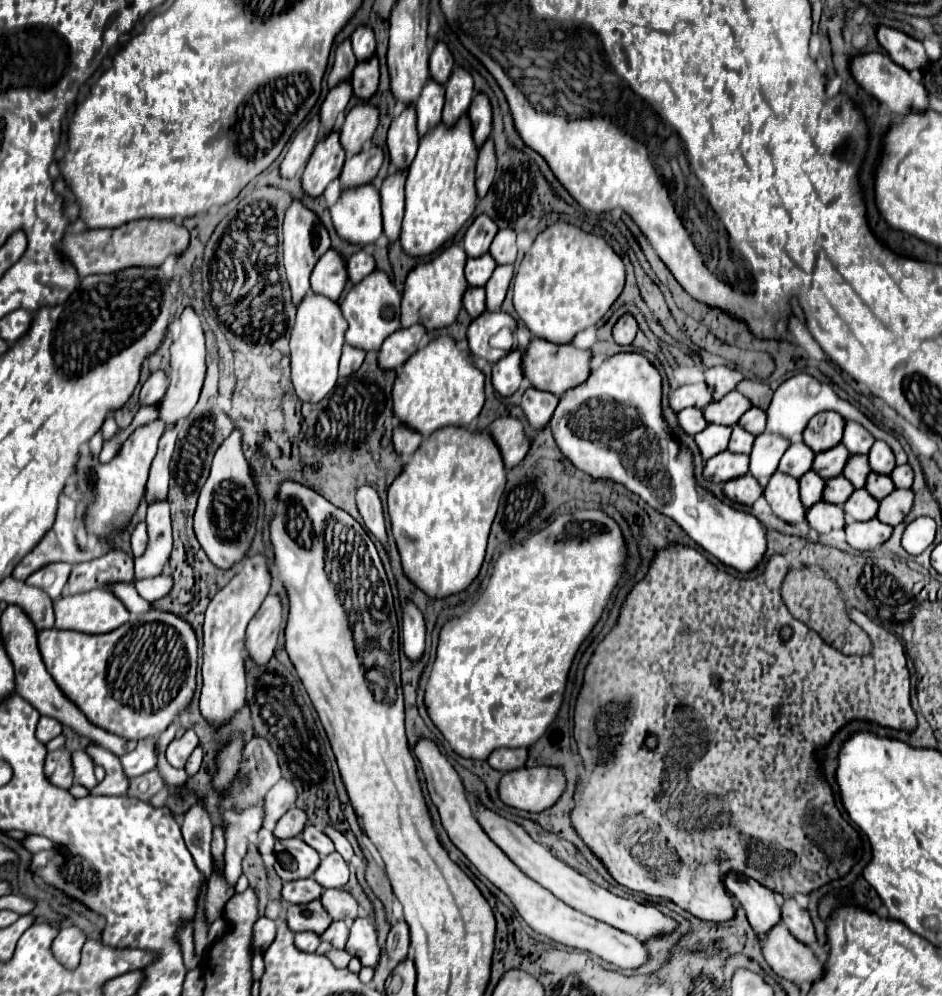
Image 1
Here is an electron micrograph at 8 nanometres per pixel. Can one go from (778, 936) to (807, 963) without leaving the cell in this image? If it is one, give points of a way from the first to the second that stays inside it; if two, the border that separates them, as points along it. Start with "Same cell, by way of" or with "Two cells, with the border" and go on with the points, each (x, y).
Same cell, by way of (800, 968)

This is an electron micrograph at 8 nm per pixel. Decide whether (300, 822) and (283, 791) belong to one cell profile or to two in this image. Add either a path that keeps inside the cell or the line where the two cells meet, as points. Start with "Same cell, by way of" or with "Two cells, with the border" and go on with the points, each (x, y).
Two cells, with the border (273, 830), (276, 828), (276, 824), (278, 824), (278, 820), (283, 816), (283, 813), (295, 805)

